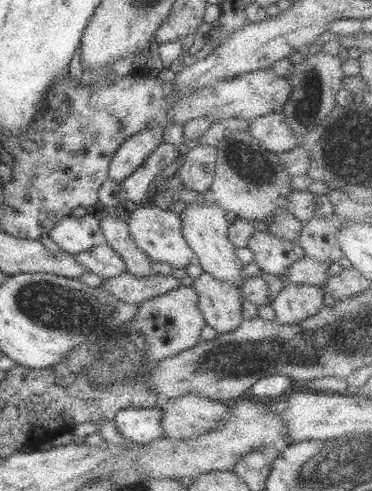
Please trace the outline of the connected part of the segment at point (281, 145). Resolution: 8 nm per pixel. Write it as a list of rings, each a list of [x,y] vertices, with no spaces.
[[[283,112],[250,120],[247,132],[260,141],[264,148],[274,153],[294,150],[300,143],[300,138],[286,124]]]

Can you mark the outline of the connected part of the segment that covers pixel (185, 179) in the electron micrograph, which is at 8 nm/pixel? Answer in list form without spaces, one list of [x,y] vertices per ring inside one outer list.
[[[198,145],[185,150],[183,159],[177,176],[189,190],[209,195],[215,177],[217,147]]]

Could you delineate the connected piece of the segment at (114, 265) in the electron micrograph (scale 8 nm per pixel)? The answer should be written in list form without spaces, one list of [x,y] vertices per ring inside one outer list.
[[[107,243],[75,255],[78,264],[92,274],[107,279],[122,274],[126,265],[119,254]]]

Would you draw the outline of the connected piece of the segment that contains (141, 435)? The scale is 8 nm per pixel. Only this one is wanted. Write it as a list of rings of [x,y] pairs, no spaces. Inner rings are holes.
[[[157,404],[154,407],[119,410],[114,421],[118,432],[126,440],[143,446],[163,436],[161,416],[161,407]]]

